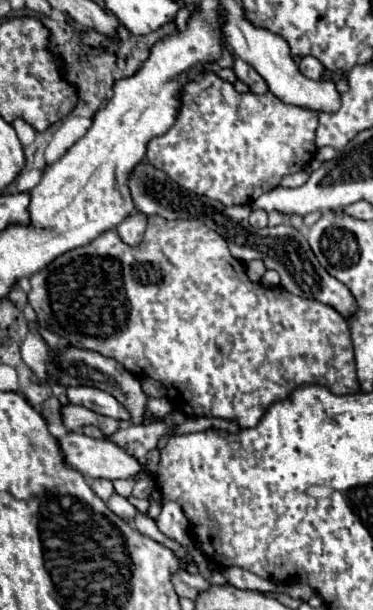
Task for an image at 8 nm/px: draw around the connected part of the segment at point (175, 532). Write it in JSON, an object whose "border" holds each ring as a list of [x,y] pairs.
{"border":[[[164,501],[162,503],[162,513],[158,515],[156,525],[164,535],[168,535],[170,539],[178,541],[184,547],[192,541],[190,523],[188,523],[182,507],[176,501]]]}

